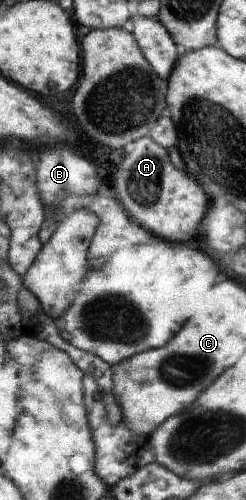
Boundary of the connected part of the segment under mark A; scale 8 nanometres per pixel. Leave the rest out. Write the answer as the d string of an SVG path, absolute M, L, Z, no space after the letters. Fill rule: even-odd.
M142 137L134 143L134 149L127 153L120 164L120 171L116 177L118 191L116 200L121 202L129 217L149 230L154 238L162 238L169 242L188 241L198 223L206 213L208 199L202 187L184 171L178 171L168 157L168 151L156 145L150 137Z

